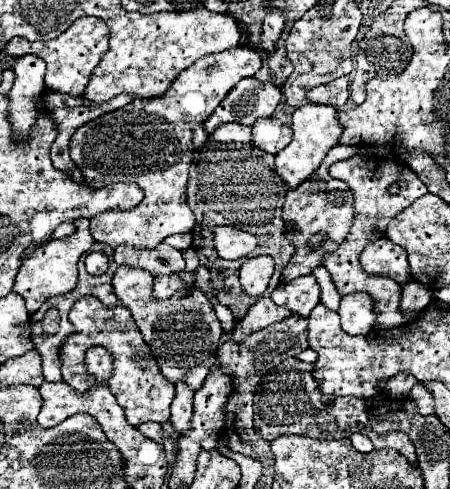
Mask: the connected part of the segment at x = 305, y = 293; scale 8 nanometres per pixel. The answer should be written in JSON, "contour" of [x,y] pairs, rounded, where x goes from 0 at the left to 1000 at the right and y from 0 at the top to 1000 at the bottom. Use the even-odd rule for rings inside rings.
{"contour":[[[693,560],[653,569],[622,581],[604,601],[604,618],[618,626],[640,626],[649,638],[684,650],[693,630],[711,618],[711,585]]]}

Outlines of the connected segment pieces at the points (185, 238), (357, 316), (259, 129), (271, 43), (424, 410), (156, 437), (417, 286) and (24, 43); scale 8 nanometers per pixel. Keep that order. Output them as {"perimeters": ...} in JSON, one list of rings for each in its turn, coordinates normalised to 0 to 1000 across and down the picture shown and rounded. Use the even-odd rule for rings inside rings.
{"perimeters":[[[[391,479],[391,483],[373,483],[369,495],[396,511],[413,511],[422,507],[422,495],[427,495],[427,479]]],[[[818,601],[764,605],[751,642],[760,654],[760,675],[778,687],[818,683],[831,671],[836,642],[827,634],[827,609],[818,609]]],[[[578,241],[560,258],[560,294],[587,311],[613,315],[649,286],[649,266],[618,241]]],[[[604,16],[591,29],[591,37],[582,45],[582,65],[578,65],[578,90],[591,110],[604,110],[613,102],[613,86],[622,82],[631,49],[636,49],[636,37],[622,16]]],[[[924,785],[911,802],[911,818],[924,826],[924,838],[929,847],[938,851],[951,851],[951,847],[964,847],[964,830],[960,830],[960,810],[951,806],[951,798],[942,798],[942,785]]],[[[324,863],[324,867],[311,867],[307,871],[307,879],[324,892],[324,896],[333,896],[333,900],[342,900],[342,904],[356,904],[360,908],[360,867],[347,867],[347,863]]],[[[907,577],[893,593],[893,634],[898,642],[920,642],[920,638],[933,638],[951,626],[951,618],[960,613],[960,593],[951,593],[942,581],[933,577]]],[[[196,33],[196,37],[169,41],[147,65],[138,65],[120,82],[62,86],[62,82],[36,74],[27,86],[18,86],[9,110],[13,115],[53,115],[53,110],[89,115],[102,129],[98,166],[107,184],[138,188],[151,196],[187,196],[200,155],[204,155],[209,139],[222,131],[236,102],[240,102],[240,53],[231,49],[231,41]]]]}

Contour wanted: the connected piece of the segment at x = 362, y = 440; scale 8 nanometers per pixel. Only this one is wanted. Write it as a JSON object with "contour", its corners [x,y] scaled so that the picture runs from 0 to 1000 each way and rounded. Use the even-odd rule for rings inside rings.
{"contour":[[[787,888],[787,892],[778,896],[778,904],[782,904],[782,912],[787,912],[796,924],[804,924],[804,928],[818,928],[818,924],[831,920],[827,904],[822,904],[813,892],[804,892],[804,888]]]}

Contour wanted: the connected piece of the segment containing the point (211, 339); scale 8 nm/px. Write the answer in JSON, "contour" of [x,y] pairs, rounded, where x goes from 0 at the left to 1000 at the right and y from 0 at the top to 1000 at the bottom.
{"contour":[[[262,544],[249,581],[262,613],[293,638],[293,650],[302,654],[320,699],[333,708],[360,769],[378,785],[409,781],[422,798],[440,798],[484,736],[484,699],[493,687],[489,654],[480,650],[471,618],[436,585],[391,597],[369,618],[338,618],[338,573],[342,564],[324,552]]]}

